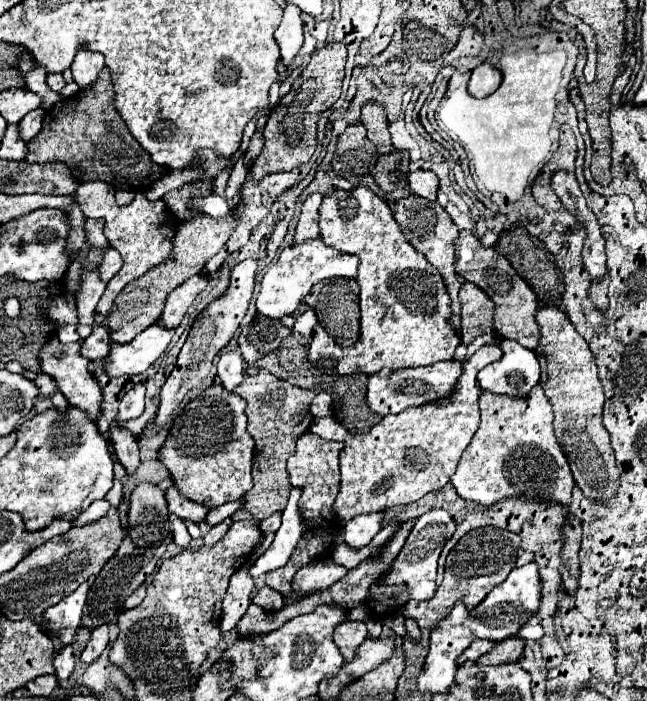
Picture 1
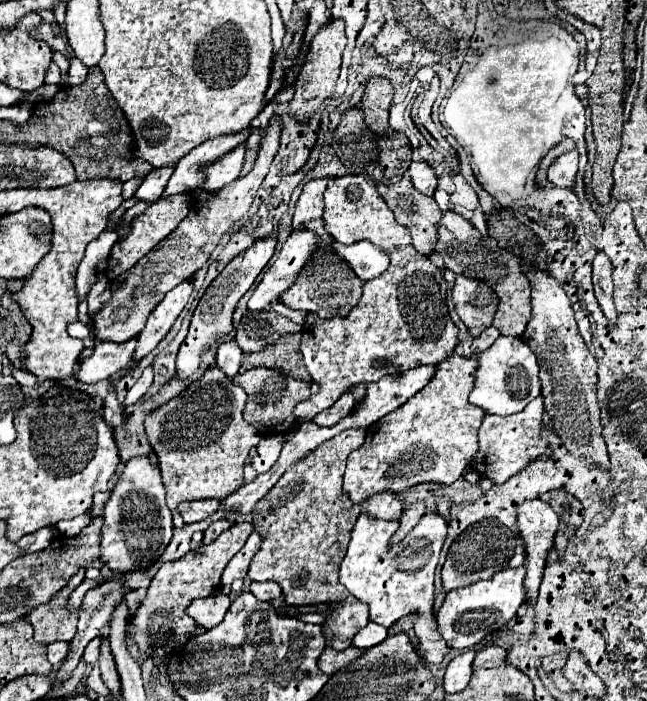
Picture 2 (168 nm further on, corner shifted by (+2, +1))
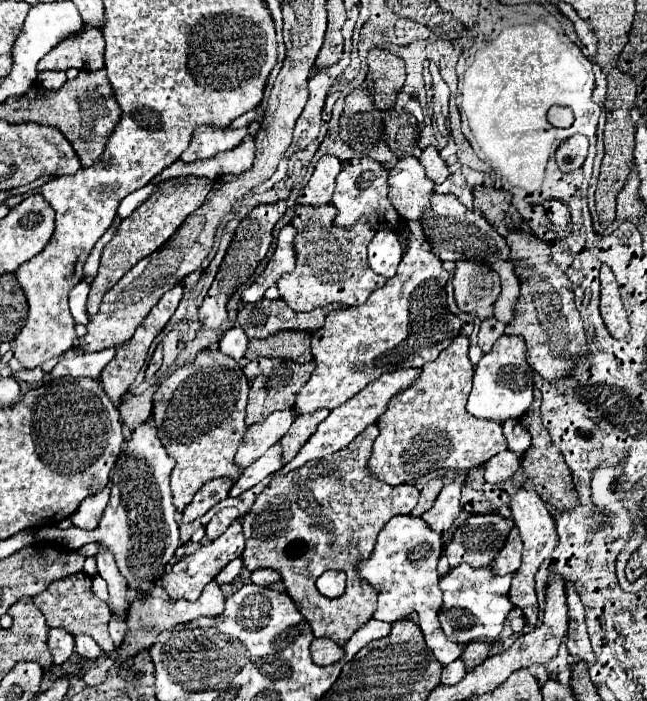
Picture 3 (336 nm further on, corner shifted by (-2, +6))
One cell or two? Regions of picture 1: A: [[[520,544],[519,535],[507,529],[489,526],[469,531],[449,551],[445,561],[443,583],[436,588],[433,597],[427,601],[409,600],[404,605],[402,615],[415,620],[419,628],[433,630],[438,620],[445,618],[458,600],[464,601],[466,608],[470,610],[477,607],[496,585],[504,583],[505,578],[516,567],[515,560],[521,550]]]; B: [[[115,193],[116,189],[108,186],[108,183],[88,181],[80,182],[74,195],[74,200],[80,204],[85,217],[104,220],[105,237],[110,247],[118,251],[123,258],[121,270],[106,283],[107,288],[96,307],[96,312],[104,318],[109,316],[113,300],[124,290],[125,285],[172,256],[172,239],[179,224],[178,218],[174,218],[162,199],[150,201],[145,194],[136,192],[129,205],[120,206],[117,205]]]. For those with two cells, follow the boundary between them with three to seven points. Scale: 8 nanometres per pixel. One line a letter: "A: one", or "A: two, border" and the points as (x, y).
A: one
B: one

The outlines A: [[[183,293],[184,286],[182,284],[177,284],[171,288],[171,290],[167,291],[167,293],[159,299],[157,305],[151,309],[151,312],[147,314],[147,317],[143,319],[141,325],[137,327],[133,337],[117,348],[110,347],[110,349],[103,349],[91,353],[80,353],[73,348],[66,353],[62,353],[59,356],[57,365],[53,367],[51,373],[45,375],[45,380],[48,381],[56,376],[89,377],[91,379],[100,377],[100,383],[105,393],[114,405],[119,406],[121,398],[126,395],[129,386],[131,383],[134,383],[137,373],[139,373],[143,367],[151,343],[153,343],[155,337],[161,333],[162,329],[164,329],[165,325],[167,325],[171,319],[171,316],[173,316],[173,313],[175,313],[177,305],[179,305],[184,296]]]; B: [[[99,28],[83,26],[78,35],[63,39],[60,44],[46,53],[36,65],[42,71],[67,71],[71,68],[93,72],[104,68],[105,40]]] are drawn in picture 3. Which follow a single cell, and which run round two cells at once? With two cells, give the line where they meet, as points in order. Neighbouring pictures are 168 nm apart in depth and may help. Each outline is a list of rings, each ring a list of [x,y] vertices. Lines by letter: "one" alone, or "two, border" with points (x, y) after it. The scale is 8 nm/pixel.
A: two, border (116, 348), (114, 355), (101, 370), (100, 376)
B: one

